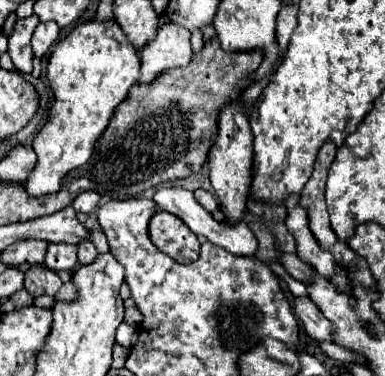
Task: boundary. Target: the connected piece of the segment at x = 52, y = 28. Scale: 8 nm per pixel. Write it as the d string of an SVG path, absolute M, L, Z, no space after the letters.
M47 21L47 23L39 23L35 33L33 33L33 39L31 39L31 45L33 45L33 55L37 57L43 57L49 47L57 41L59 37L59 25L55 21Z

